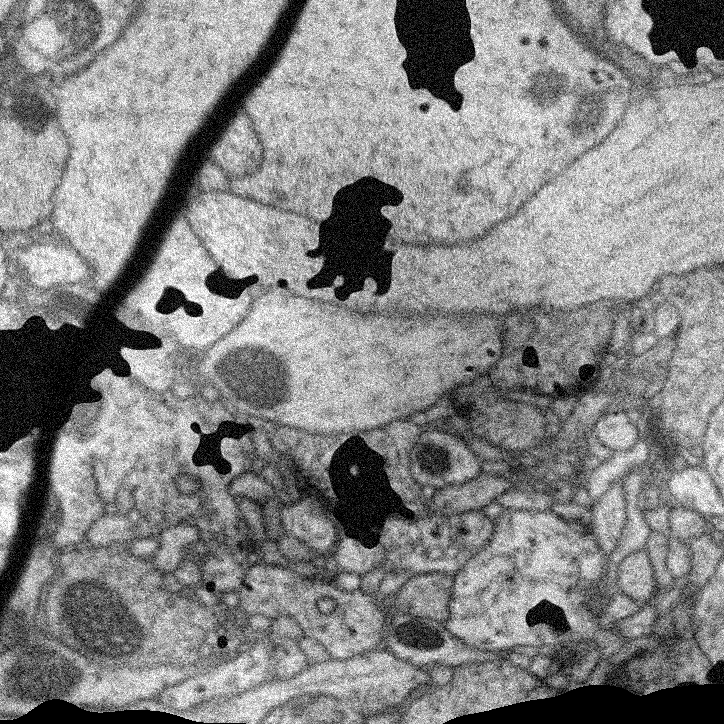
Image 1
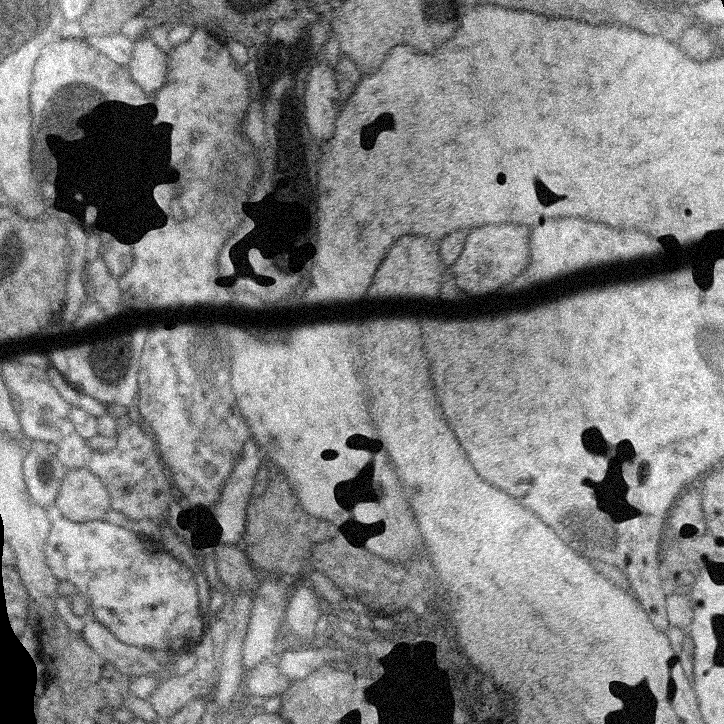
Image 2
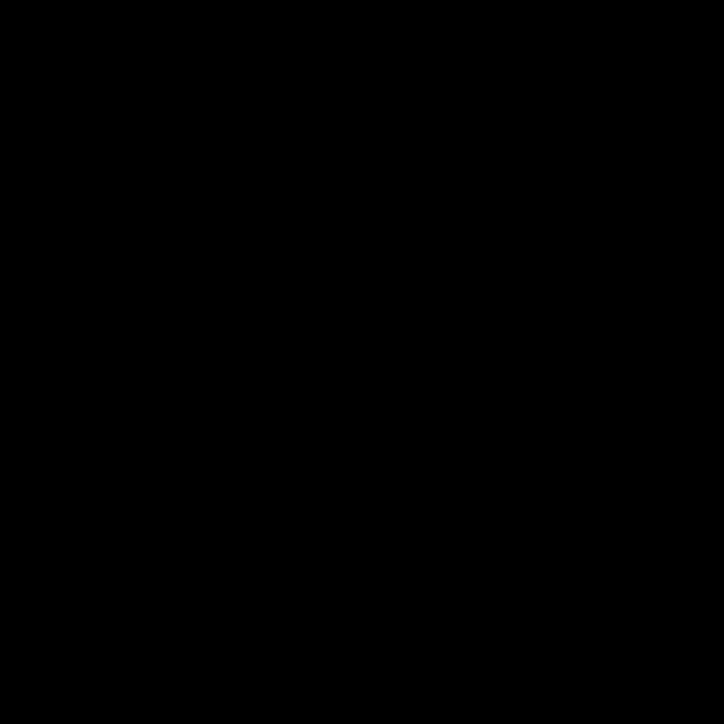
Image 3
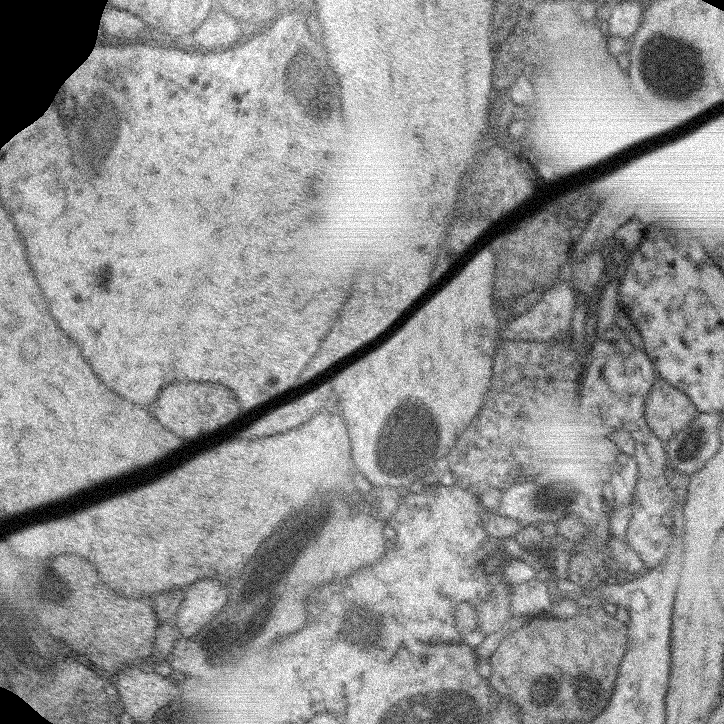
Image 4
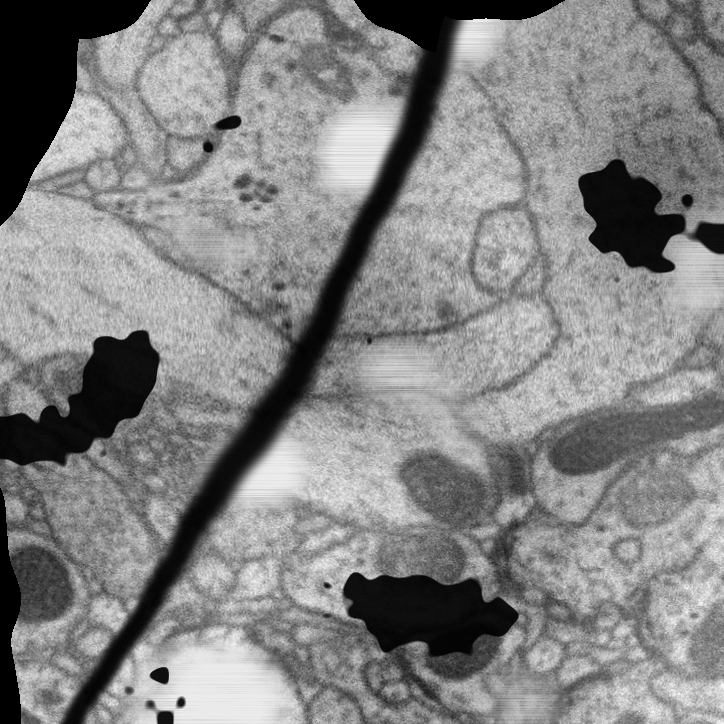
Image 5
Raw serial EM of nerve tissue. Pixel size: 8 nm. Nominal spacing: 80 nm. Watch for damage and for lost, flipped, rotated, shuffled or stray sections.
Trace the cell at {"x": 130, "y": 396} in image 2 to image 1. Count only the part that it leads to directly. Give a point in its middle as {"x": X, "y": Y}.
{"x": 305, "y": 519}

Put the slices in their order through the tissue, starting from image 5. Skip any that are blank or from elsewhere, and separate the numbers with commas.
5, 2, 4, 1

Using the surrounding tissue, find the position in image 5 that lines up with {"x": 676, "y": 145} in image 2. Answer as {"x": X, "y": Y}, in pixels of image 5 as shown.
{"x": 555, "y": 44}

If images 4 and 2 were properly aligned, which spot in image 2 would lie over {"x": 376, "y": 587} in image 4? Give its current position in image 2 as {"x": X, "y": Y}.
{"x": 198, "y": 218}

